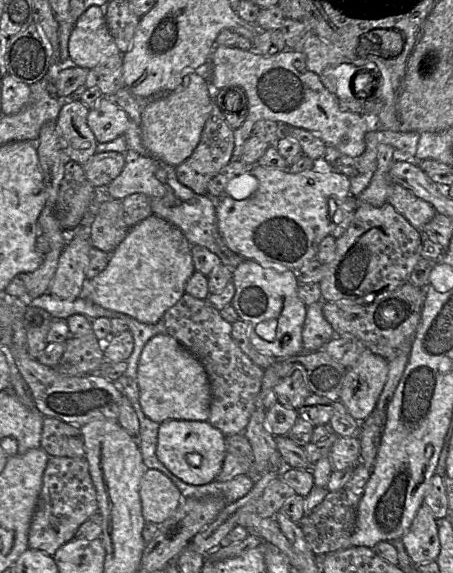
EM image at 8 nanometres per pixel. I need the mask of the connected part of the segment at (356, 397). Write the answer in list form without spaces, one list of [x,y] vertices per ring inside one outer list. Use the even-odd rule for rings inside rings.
[[[368,349],[360,355],[347,373],[339,400],[357,421],[363,421],[374,410],[389,371],[389,361]]]

